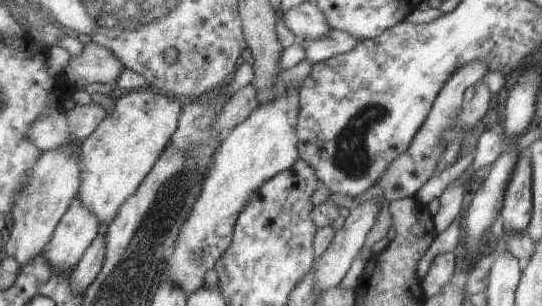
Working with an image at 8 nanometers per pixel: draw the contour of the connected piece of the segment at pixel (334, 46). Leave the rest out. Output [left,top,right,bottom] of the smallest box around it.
[299,29,359,64]

